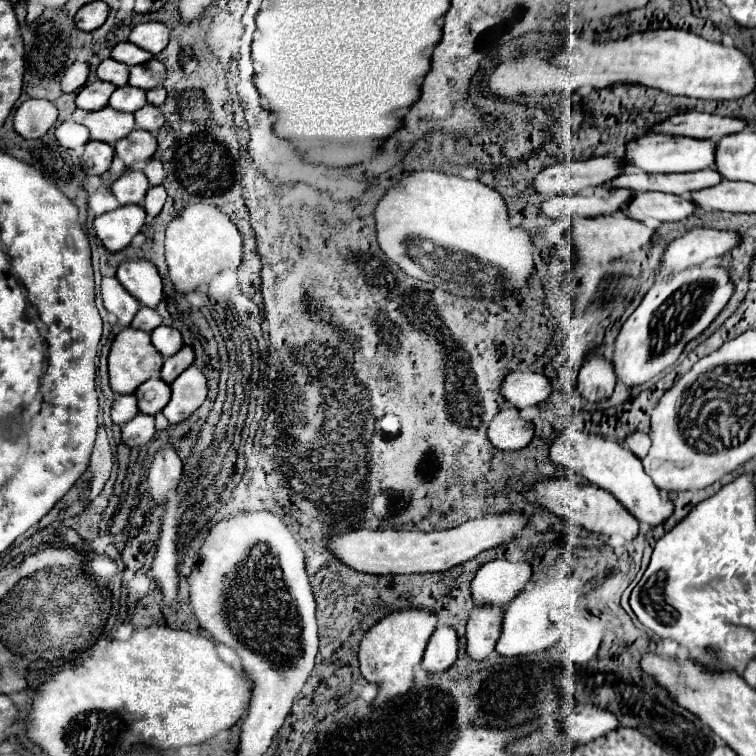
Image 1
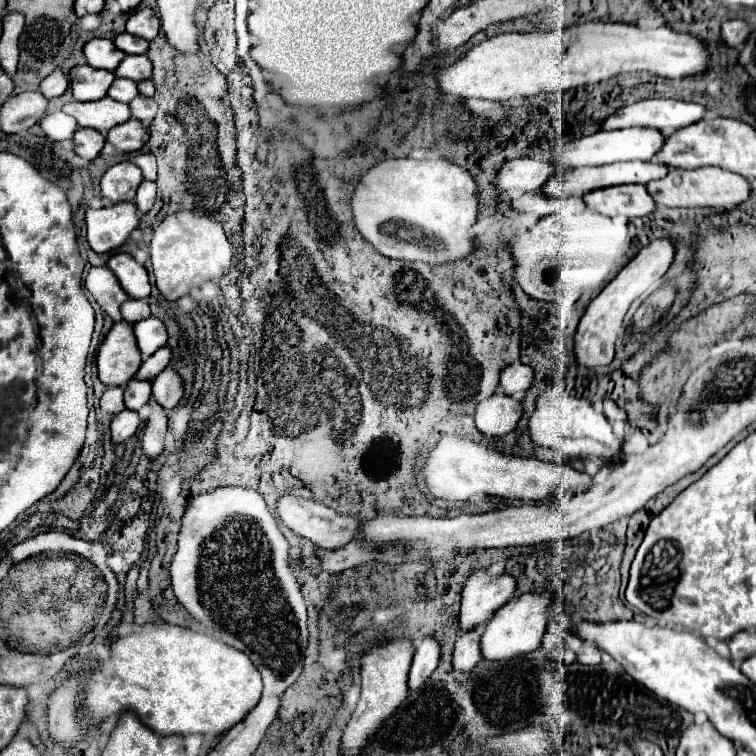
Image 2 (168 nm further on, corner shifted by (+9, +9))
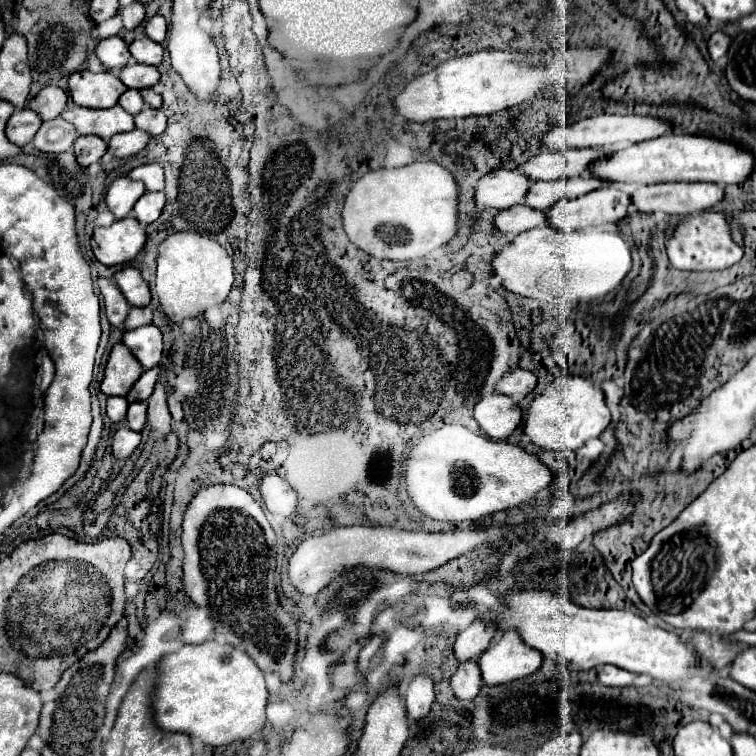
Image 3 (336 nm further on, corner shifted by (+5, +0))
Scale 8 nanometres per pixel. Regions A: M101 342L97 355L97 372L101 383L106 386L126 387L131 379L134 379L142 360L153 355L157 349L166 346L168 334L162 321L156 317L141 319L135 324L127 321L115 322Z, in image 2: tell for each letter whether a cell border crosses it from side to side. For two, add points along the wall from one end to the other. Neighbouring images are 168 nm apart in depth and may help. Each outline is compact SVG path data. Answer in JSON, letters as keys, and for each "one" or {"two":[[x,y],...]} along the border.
{"A":{"two":[[132,324],[132,333],[142,359]]}}

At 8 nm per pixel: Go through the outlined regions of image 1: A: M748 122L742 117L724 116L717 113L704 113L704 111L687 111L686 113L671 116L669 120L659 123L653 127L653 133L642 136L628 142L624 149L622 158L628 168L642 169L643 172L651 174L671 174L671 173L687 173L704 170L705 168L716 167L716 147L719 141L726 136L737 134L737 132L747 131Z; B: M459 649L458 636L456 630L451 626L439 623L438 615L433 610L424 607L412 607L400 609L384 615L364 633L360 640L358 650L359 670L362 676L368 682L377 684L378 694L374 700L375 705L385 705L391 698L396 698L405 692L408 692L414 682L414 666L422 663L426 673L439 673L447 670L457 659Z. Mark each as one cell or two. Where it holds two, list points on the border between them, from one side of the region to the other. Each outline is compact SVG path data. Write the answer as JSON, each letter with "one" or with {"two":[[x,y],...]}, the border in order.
{"A":{"two":[[654,132],[687,135],[699,139],[714,139],[717,142]]},"B":{"two":[[438,622],[429,635],[421,661]]}}

